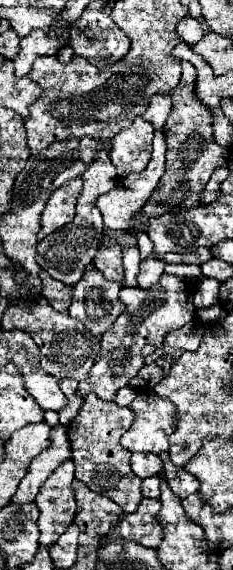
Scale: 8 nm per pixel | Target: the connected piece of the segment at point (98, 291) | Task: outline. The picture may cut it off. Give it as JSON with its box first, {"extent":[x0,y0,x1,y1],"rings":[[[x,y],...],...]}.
{"extent":[69,268,125,336],"rings":[[[87,268],[81,282],[73,286],[73,300],[69,306],[69,316],[83,322],[93,336],[101,336],[117,320],[125,306],[117,298],[121,286],[117,282],[105,280],[95,268]]]}

